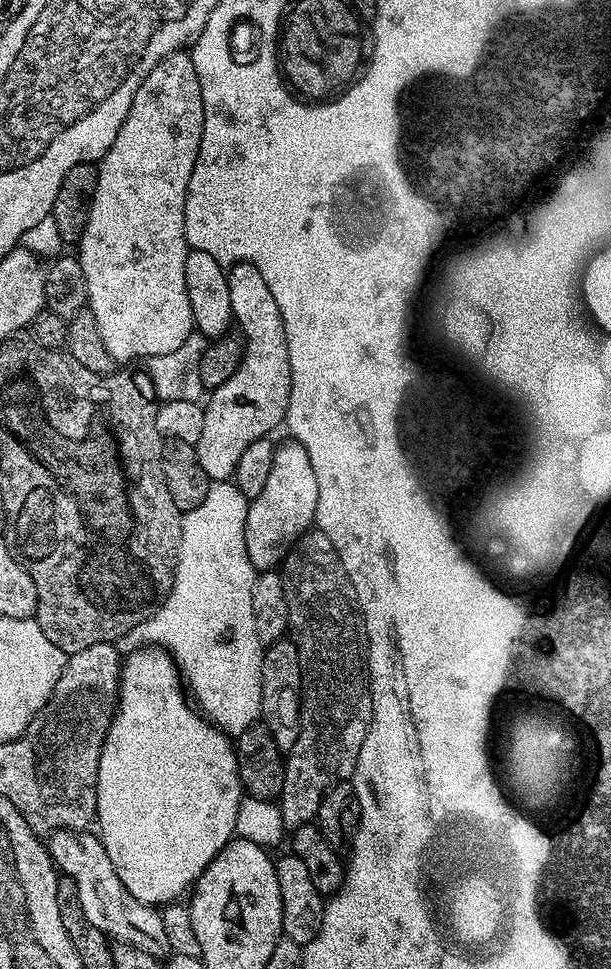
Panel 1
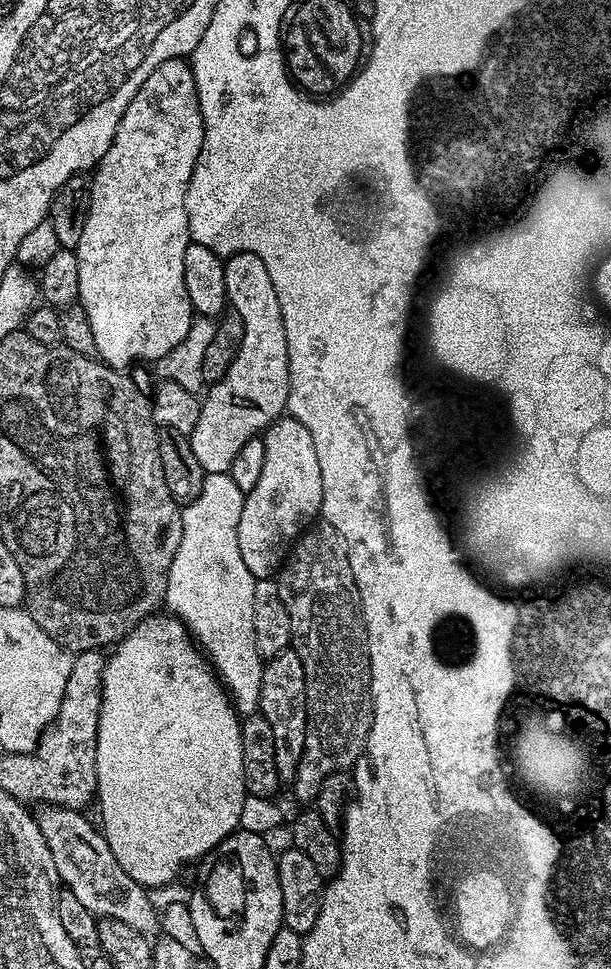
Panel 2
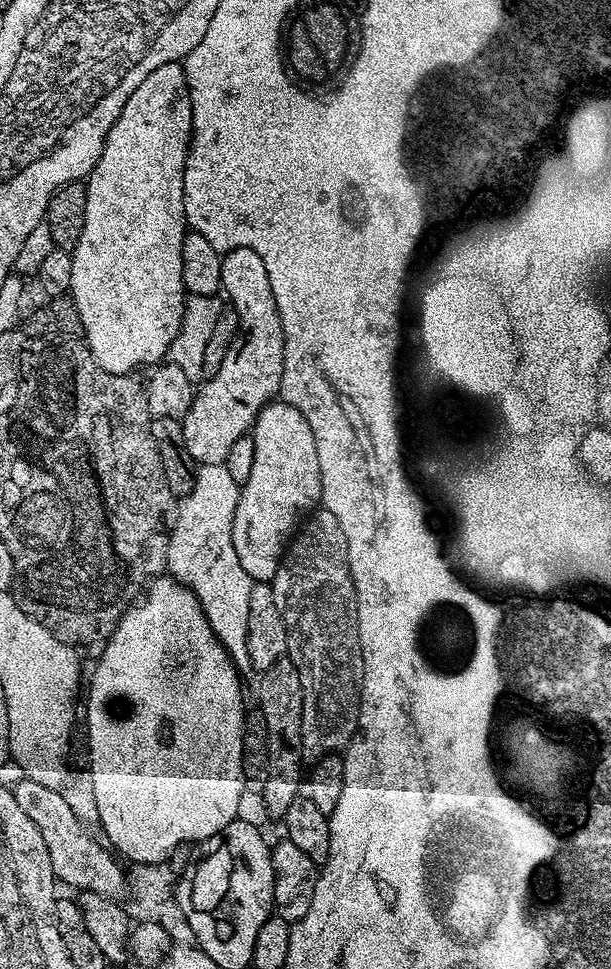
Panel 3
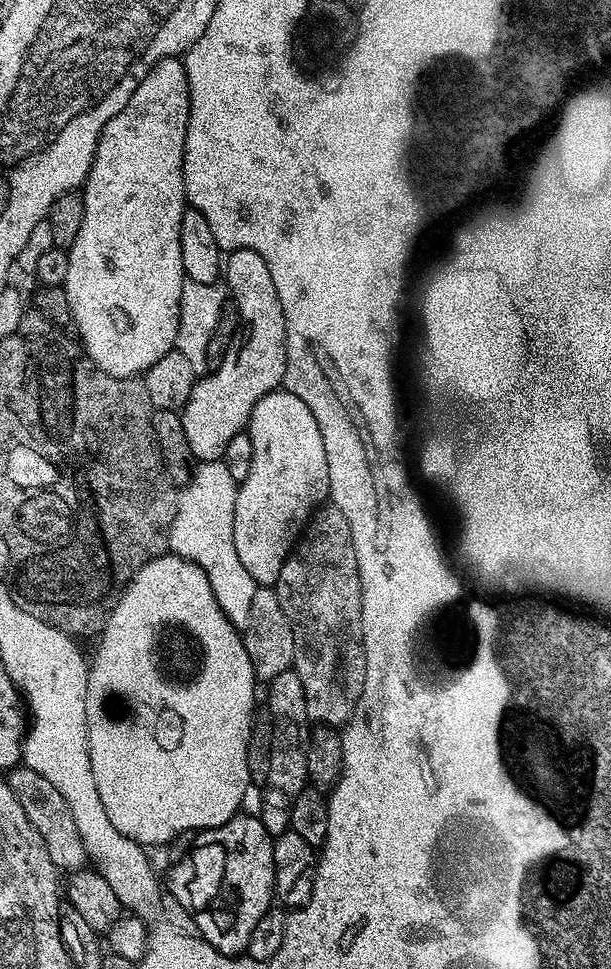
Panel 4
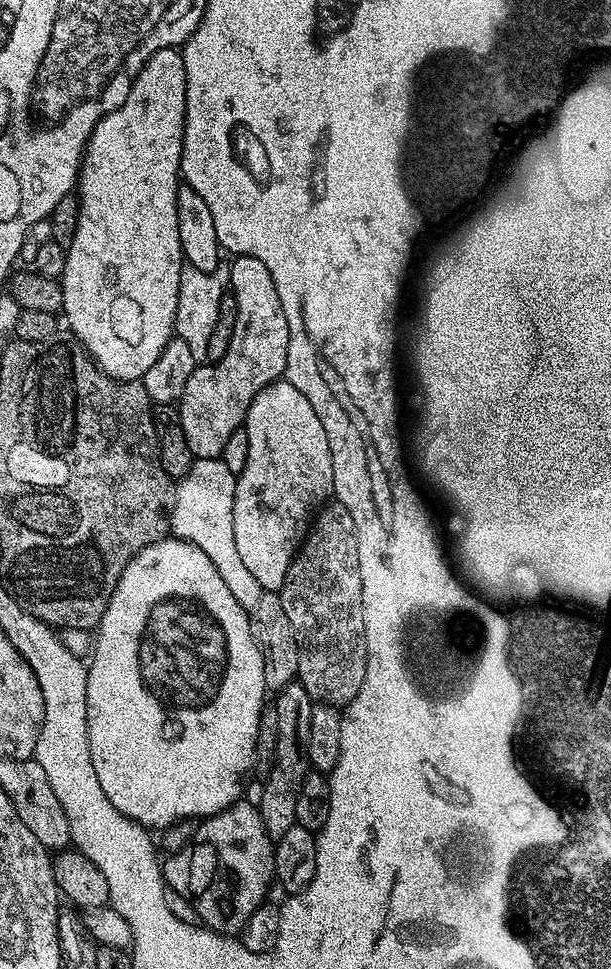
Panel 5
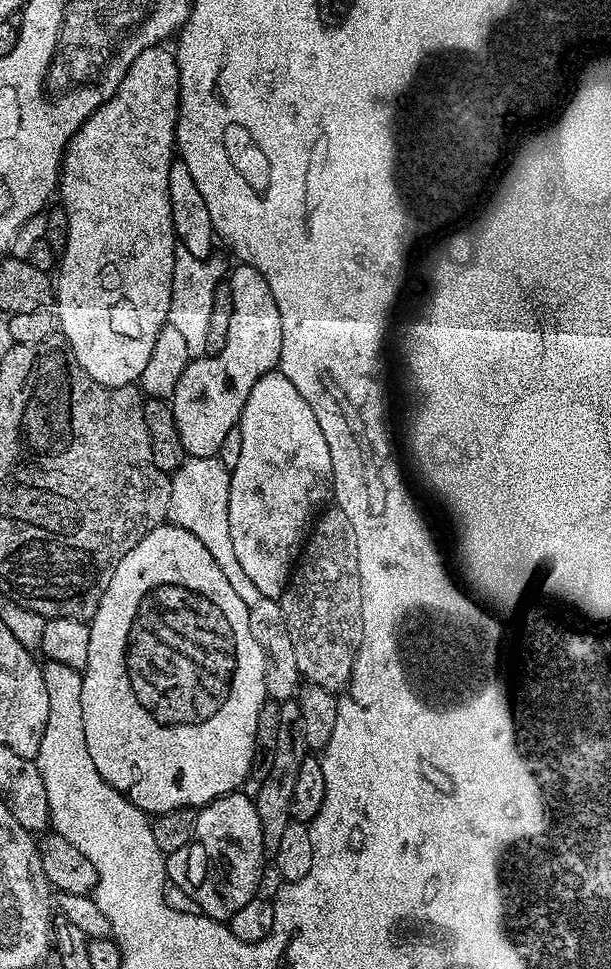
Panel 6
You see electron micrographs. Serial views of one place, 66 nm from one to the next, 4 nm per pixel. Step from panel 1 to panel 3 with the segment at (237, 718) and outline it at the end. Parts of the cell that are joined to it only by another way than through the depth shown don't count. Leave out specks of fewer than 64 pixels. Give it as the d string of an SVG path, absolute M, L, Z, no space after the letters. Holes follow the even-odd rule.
M204 464L197 469L194 490L190 490L190 494L178 504L176 528L170 538L167 571L191 592L200 594L203 588L212 591L212 596L200 596L203 612L237 669L248 670L252 668L250 654L247 652L250 598L246 594L228 596L232 584L224 577L231 572L242 573L242 562L238 562L238 550L234 550L232 533L240 489L241 485L230 478L230 470L224 464ZM219 572L224 576L219 576Z

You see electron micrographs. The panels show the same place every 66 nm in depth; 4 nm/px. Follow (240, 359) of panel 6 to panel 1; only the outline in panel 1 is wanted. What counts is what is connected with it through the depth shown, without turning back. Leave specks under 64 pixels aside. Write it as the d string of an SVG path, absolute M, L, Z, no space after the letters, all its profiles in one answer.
M233 264L227 274L232 314L244 338L244 357L222 386L211 389L208 404L203 405L202 438L195 445L198 462L212 482L231 481L246 446L265 439L272 434L268 432L285 423L292 385L286 330L270 286L252 264Z

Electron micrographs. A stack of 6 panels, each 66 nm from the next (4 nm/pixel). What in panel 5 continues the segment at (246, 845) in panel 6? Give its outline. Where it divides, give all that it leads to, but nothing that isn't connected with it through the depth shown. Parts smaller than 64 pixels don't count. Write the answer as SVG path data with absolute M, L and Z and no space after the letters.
M241 798L235 804L218 814L201 819L196 824L196 833L192 835L191 846L175 853L168 861L163 861L162 871L165 877L188 876L186 895L192 901L199 923L224 936L235 937L246 926L250 914L265 903L268 887L273 887L276 871L276 853L274 841L266 834L266 826L262 822L262 814L255 803L247 804Z

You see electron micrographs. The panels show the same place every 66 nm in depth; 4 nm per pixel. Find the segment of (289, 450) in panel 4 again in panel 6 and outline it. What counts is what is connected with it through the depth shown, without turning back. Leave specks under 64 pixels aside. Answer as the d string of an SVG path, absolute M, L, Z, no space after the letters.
M278 370L267 372L254 382L254 390L250 390L250 398L246 398L238 427L242 434L242 454L238 457L238 466L230 470L232 485L228 513L230 542L234 542L230 556L233 561L236 559L241 574L257 588L255 591L263 599L279 601L314 521L333 495L330 446L326 446L322 426L318 426L318 418L314 418L314 410L310 410L306 398L302 398L294 382Z

